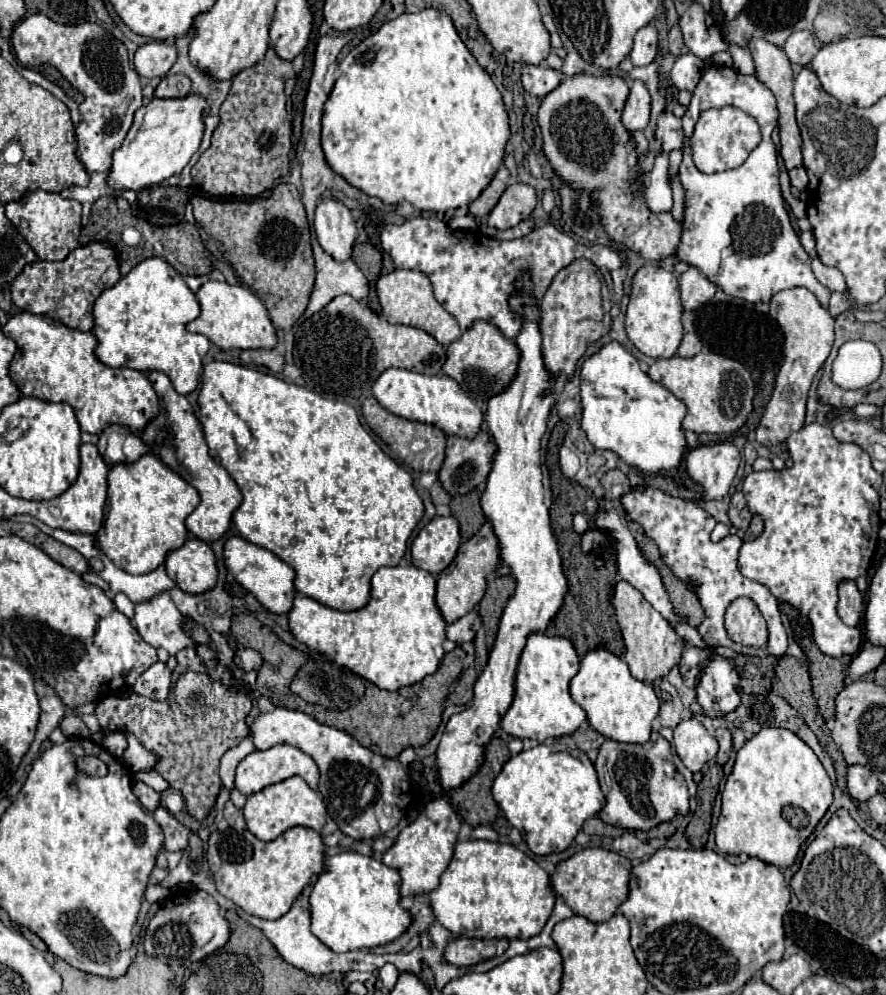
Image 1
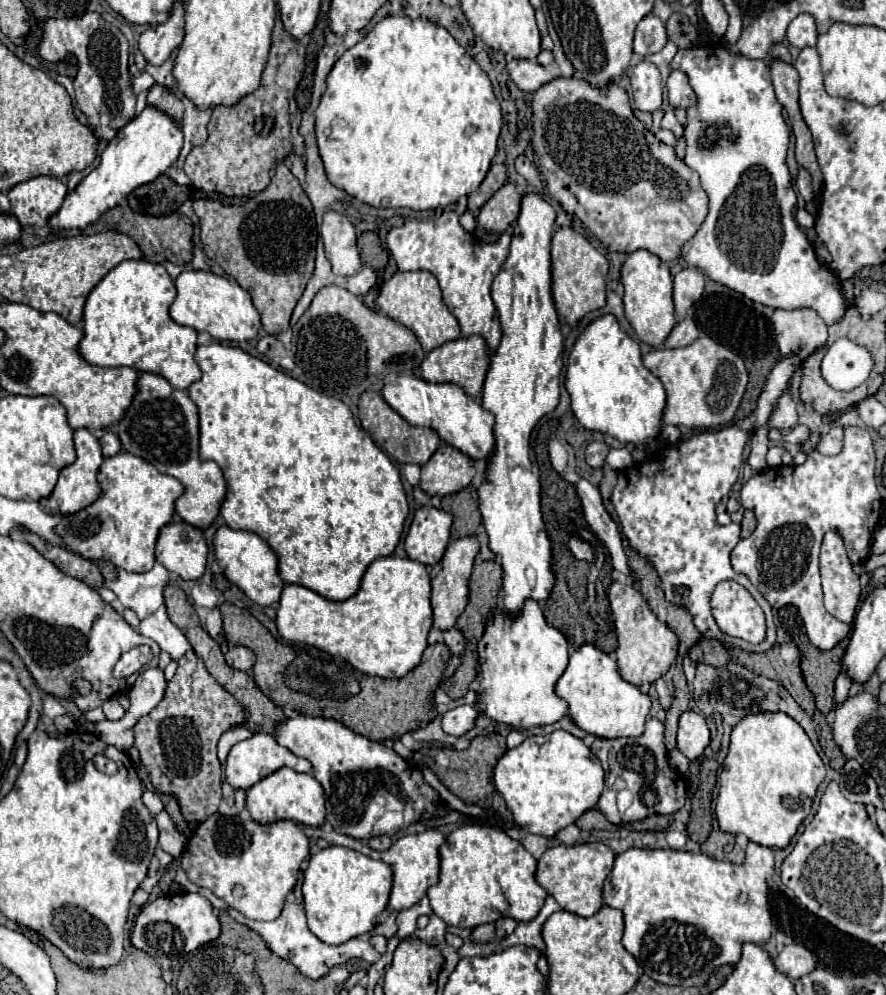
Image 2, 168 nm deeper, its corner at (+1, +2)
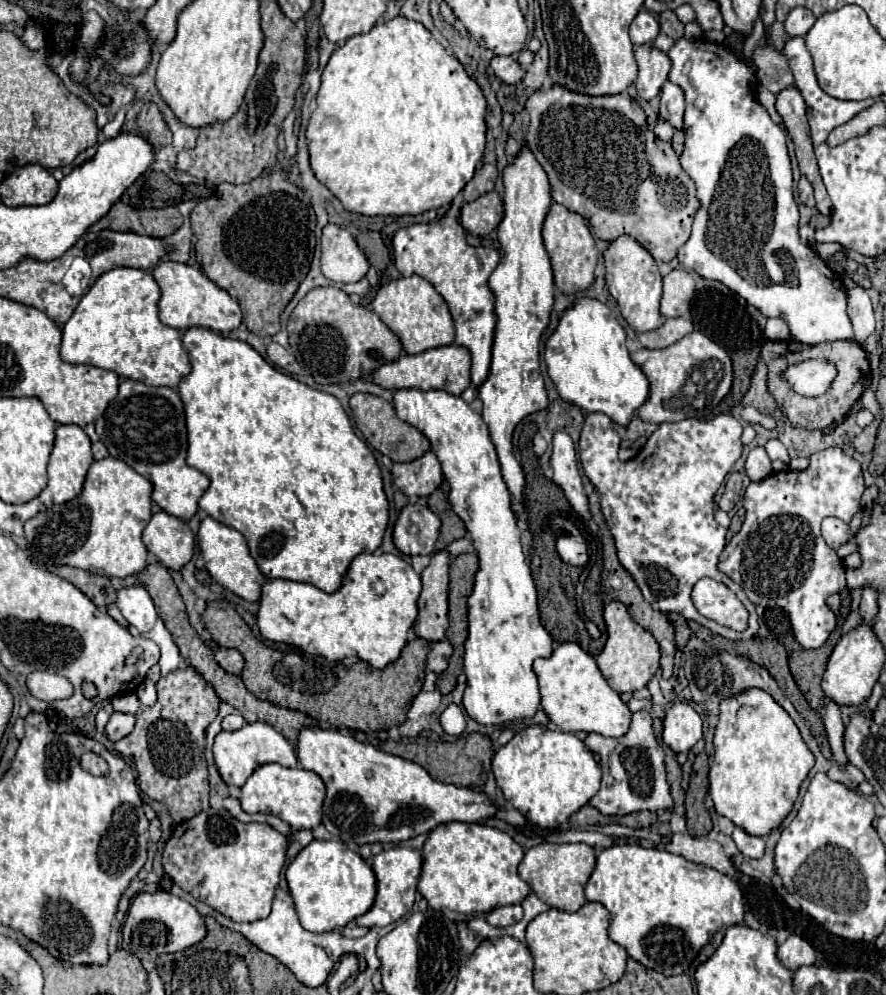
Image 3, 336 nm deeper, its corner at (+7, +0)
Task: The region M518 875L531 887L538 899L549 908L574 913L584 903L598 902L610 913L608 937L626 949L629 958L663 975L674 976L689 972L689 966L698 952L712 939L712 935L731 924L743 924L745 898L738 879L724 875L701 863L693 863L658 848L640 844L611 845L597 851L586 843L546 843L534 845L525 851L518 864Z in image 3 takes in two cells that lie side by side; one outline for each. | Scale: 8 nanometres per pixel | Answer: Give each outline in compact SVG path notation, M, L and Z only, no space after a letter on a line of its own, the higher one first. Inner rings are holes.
M546 843L534 845L525 851L522 862L518 864L518 875L531 887L538 899L549 908L574 913L587 903L584 887L594 872L597 850L586 843Z
M635 843L613 844L597 851L594 872L587 879L584 894L587 902L602 903L606 907L610 913L608 937L624 947L629 958L667 976L688 973L692 960L716 931L745 921L745 898L738 879L688 861L681 855Z

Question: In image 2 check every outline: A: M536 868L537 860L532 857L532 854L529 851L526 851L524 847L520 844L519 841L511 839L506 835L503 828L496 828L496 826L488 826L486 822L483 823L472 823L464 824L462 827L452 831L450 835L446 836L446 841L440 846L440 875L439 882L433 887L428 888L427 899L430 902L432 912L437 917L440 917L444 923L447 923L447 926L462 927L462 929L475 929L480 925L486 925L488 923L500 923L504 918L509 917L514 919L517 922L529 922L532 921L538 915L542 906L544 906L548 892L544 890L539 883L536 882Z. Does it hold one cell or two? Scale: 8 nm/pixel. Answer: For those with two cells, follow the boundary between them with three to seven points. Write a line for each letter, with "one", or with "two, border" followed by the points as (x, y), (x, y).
A: one

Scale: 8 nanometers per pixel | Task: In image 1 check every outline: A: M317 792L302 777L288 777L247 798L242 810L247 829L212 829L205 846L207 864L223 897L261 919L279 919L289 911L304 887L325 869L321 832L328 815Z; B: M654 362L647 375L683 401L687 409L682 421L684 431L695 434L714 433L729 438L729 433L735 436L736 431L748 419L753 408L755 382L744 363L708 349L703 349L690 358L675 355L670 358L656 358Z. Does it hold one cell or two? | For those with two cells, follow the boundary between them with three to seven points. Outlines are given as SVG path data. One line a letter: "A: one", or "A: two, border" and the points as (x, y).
A: two, border (247, 830), (266, 841), (295, 825), (307, 826), (320, 833)
B: one

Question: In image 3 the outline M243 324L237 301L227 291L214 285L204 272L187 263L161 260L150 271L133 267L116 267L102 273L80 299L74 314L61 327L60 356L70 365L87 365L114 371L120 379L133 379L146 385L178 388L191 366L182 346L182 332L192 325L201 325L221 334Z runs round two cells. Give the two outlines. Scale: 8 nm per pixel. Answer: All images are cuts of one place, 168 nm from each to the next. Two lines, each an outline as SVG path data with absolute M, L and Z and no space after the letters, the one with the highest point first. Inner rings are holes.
M161 260L150 272L160 290L158 313L164 325L181 332L192 325L201 325L224 334L243 324L243 314L237 301L227 291L214 285L200 268L194 268L187 263Z
M116 267L102 273L80 299L74 314L61 327L60 356L70 365L114 371L120 379L178 388L191 366L182 346L182 332L164 325L158 313L160 290L150 271Z

